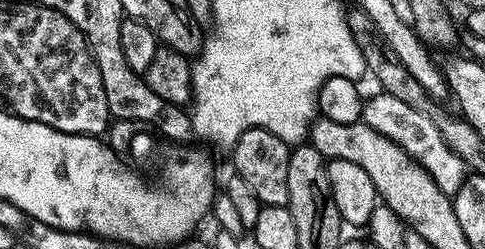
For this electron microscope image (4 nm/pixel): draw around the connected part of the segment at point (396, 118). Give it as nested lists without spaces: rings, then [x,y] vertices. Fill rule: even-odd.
[[[384,93],[376,94],[370,99],[368,96],[364,100],[364,123],[371,125],[371,129],[375,129],[383,137],[387,137],[396,147],[400,147],[417,166],[433,178],[435,185],[442,193],[450,197],[456,195],[457,190],[465,183],[467,168],[464,161],[449,148],[441,131],[435,125],[435,121],[431,121],[431,117],[419,113],[419,109],[411,109],[411,105],[399,101],[399,97],[391,97]]]

